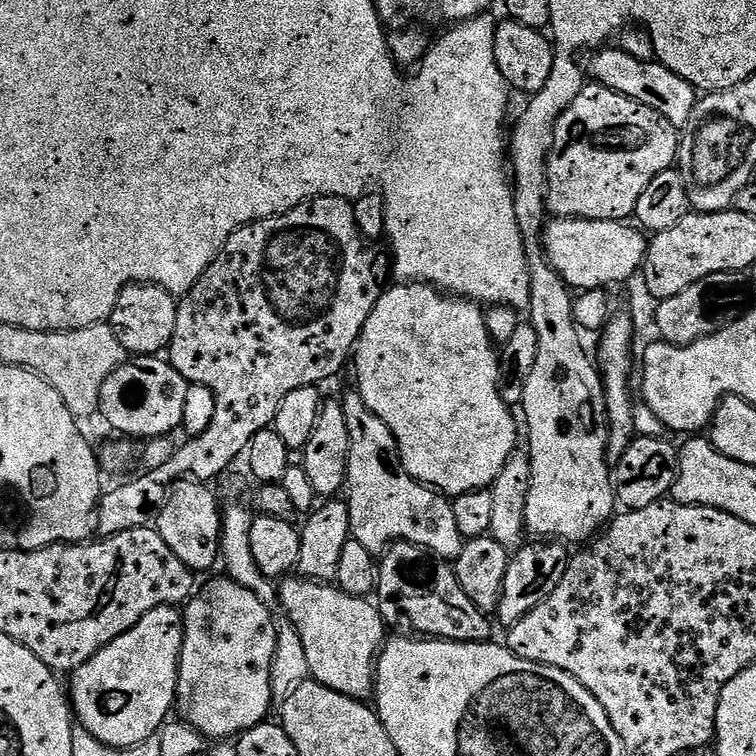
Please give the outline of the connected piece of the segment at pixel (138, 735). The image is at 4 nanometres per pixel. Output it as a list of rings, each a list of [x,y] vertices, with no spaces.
[[[167,604],[146,614],[126,634],[114,638],[81,668],[71,673],[70,703],[75,719],[108,748],[136,748],[155,737],[173,715],[178,686],[180,655],[184,642],[184,622],[179,607]]]

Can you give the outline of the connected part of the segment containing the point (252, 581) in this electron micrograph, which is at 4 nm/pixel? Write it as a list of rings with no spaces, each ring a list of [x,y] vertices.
[[[231,470],[225,472],[217,481],[217,501],[223,508],[220,526],[220,560],[226,571],[227,579],[238,582],[238,586],[246,586],[246,590],[256,592],[263,604],[272,606],[278,600],[278,588],[273,581],[258,570],[258,562],[254,562],[254,549],[250,546],[251,526],[254,519],[254,488],[251,479]]]

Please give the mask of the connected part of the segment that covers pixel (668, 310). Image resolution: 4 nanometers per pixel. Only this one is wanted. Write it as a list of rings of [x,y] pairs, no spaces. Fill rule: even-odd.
[[[748,272],[710,274],[710,278],[702,282],[694,282],[694,286],[682,290],[682,294],[674,294],[674,298],[659,301],[655,305],[656,328],[660,331],[659,339],[669,344],[693,344],[720,331],[722,325],[733,324],[753,303],[752,284],[748,278],[750,278]],[[715,288],[720,288],[721,321],[716,317],[716,304],[712,301],[712,291]]]

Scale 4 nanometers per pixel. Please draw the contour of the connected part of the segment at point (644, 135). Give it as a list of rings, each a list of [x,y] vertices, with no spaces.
[[[595,82],[585,83],[582,94],[574,98],[572,105],[560,115],[560,121],[556,123],[556,133],[552,143],[552,153],[548,156],[548,203],[547,211],[556,218],[567,218],[570,220],[623,220],[627,221],[633,215],[638,206],[638,198],[642,198],[642,193],[658,174],[669,171],[677,163],[678,149],[682,143],[678,130],[658,110],[650,110],[650,106],[642,106],[642,102],[634,102],[622,94],[618,94],[609,88],[603,88],[601,84]]]

